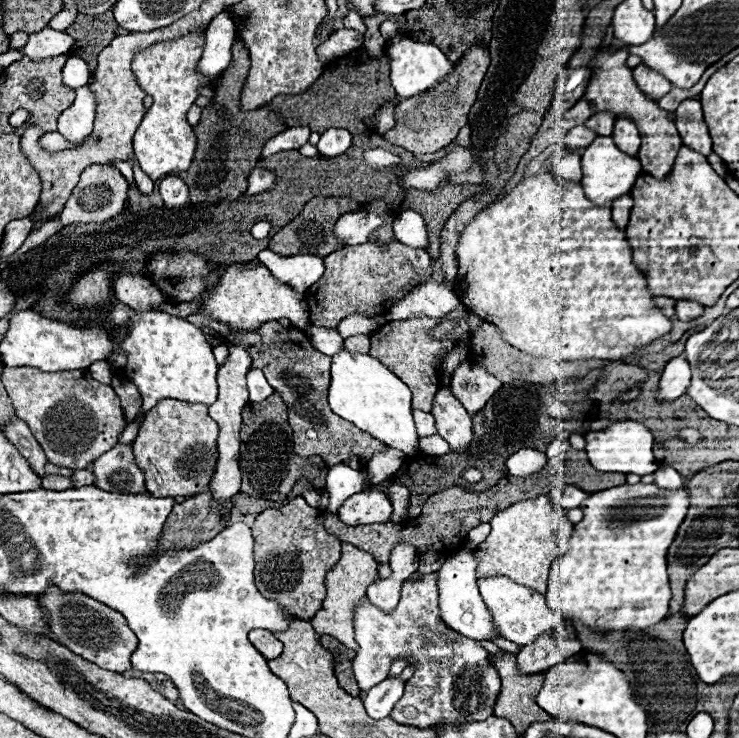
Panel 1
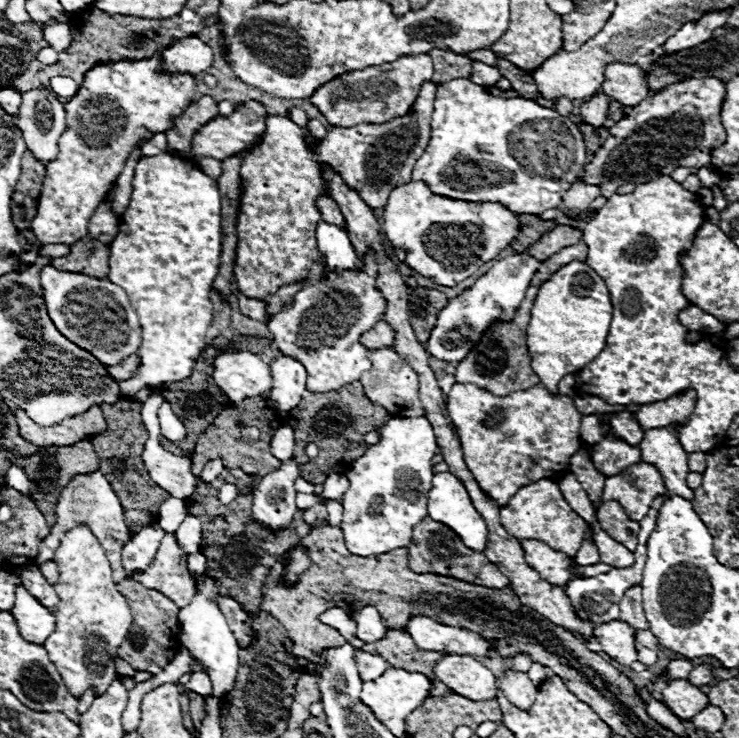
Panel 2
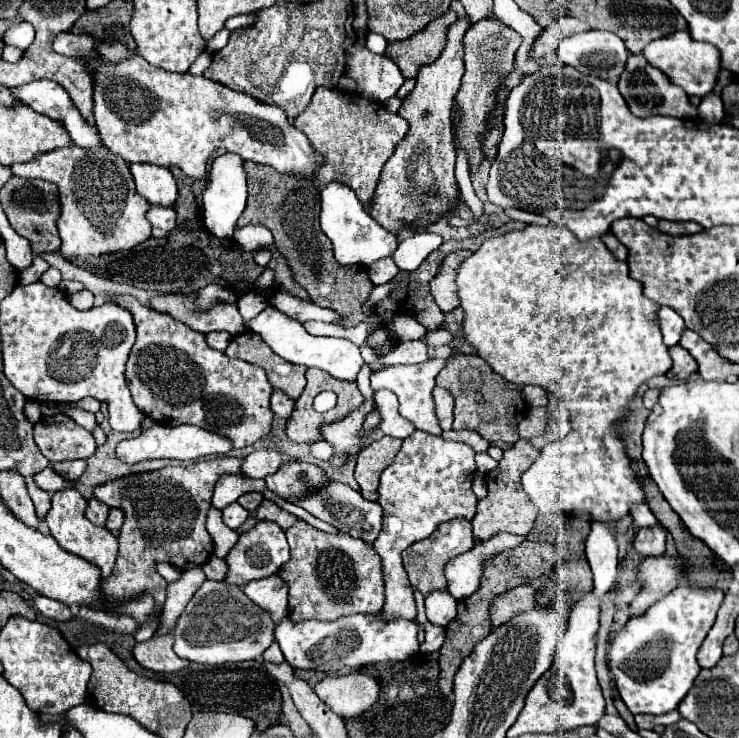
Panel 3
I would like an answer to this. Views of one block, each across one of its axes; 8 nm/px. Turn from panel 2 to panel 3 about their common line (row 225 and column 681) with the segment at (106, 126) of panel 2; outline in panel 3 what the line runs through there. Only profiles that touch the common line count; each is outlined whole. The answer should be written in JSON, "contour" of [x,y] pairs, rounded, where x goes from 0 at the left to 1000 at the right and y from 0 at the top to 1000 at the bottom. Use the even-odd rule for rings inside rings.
{"contour":[[[915,43],[915,46],[907,46],[904,51],[890,51],[888,57],[880,57],[869,73],[882,89],[899,98],[907,106],[907,111],[920,117],[931,130],[947,130],[947,133],[958,130],[969,119],[972,100],[977,95],[972,65],[963,60],[939,54],[931,43]]]}

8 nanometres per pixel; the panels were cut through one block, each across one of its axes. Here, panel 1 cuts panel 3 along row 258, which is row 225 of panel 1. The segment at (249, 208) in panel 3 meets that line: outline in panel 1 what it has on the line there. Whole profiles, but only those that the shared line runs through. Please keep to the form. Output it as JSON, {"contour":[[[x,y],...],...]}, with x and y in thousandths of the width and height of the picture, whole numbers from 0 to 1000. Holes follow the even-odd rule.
{"contour":[[[422,268],[411,285],[392,301],[387,304],[365,328],[363,339],[379,344],[379,347],[398,347],[398,344],[425,344],[425,347],[433,347],[433,350],[441,350],[444,344],[460,339],[465,331],[457,328],[455,317],[452,317],[452,306],[457,301],[460,293],[471,290],[471,287],[482,287],[487,285],[490,276],[476,271],[476,268]]]}

